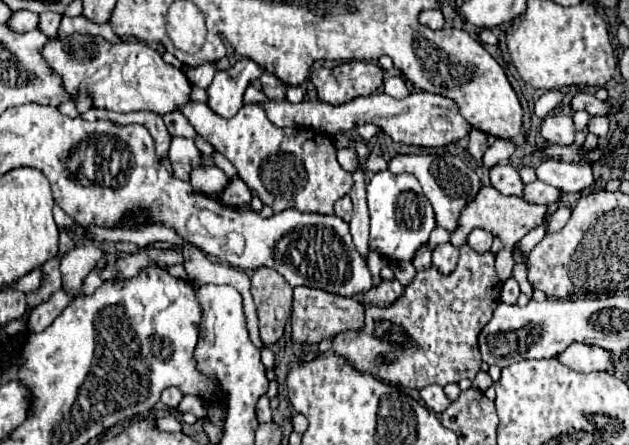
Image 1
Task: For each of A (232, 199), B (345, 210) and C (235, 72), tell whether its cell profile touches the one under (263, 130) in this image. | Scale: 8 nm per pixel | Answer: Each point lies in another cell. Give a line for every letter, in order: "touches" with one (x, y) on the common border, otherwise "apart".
A: touches (245, 184)
B: touches (337, 200)
C: touches (222, 116)

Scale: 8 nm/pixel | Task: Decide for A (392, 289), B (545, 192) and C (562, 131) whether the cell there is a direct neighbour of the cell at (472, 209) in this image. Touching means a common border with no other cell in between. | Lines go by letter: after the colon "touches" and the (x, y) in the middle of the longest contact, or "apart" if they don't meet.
A: apart
B: touches (532, 203)
C: apart

